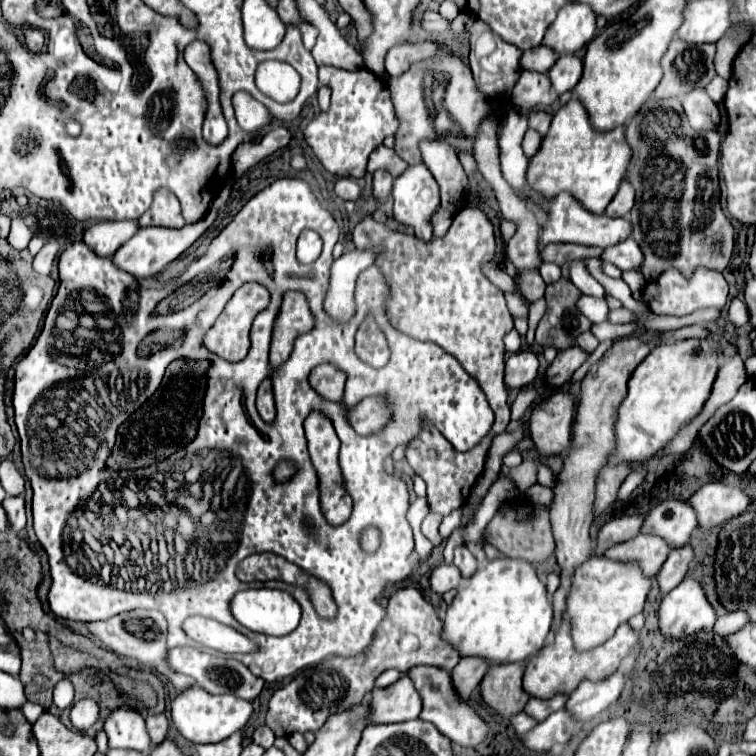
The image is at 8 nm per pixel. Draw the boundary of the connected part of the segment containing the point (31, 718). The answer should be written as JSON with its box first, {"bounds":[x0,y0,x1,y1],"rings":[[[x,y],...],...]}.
{"bounds":[22,702,44,724],"rings":[[[26,702],[26,706],[22,708],[22,712],[24,712],[24,716],[26,716],[26,720],[30,722],[30,724],[34,724],[38,718],[40,718],[40,714],[44,712],[44,708],[42,706],[38,706],[38,704],[32,704],[32,702]]]}

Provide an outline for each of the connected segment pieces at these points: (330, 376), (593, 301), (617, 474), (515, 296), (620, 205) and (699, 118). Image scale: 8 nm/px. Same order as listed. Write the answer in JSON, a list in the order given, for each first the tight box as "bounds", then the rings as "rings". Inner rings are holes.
[{"bounds":[310,364,346,402],"rings":[[[320,364],[310,372],[310,386],[328,402],[342,402],[346,374],[332,364]]]},{"bounds":[576,298,608,322],"rings":[[[586,298],[586,302],[576,302],[576,308],[590,320],[590,322],[604,322],[608,316],[608,306],[600,298]]]},{"bounds":[594,464,630,514],"rings":[[[616,464],[616,466],[606,466],[600,472],[600,480],[598,480],[598,492],[596,492],[596,508],[594,514],[602,514],[616,498],[618,498],[618,490],[620,484],[626,480],[626,476],[630,474],[630,468],[626,468],[626,464]]]},{"bounds":[505,284,528,316],"rings":[[[518,284],[517,291],[514,293],[505,293],[507,306],[511,314],[514,316],[528,316],[528,306],[524,302],[524,298],[521,295]]]},{"bounds":[606,180,634,216],"rings":[[[624,180],[612,198],[612,202],[606,208],[608,216],[626,216],[634,206],[634,188]]]},{"bounds":[682,88,720,130],"rings":[[[704,88],[692,90],[682,100],[684,112],[688,116],[688,122],[692,130],[716,130],[720,124],[720,112],[718,106],[710,100],[710,96],[704,92]]]}]

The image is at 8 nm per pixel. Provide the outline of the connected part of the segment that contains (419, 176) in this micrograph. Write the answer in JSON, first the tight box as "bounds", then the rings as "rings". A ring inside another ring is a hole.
{"bounds":[394,164,440,242],"rings":[[[424,164],[410,166],[394,180],[394,210],[396,222],[412,226],[414,234],[428,242],[432,238],[432,214],[440,206],[440,190]]]}

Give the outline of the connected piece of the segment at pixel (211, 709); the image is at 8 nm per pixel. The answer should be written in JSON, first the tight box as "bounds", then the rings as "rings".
{"bounds":[172,686,252,744],"rings":[[[198,686],[186,688],[172,700],[172,722],[178,728],[178,732],[194,744],[226,740],[230,734],[234,734],[248,722],[250,714],[252,714],[252,704],[248,700],[242,700],[234,694],[212,696]]]}

